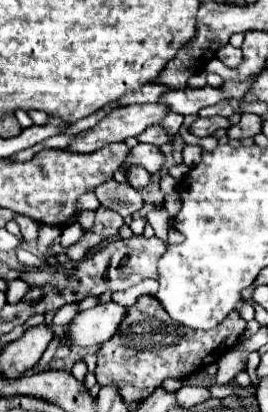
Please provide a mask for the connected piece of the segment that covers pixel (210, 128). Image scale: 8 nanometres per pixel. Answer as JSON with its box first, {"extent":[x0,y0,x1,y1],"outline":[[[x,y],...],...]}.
{"extent":[190,117,232,137],"outline":[[[210,117],[210,119],[196,119],[192,125],[190,125],[190,133],[194,133],[196,137],[208,137],[212,135],[216,129],[228,129],[232,123],[228,117]]]}

